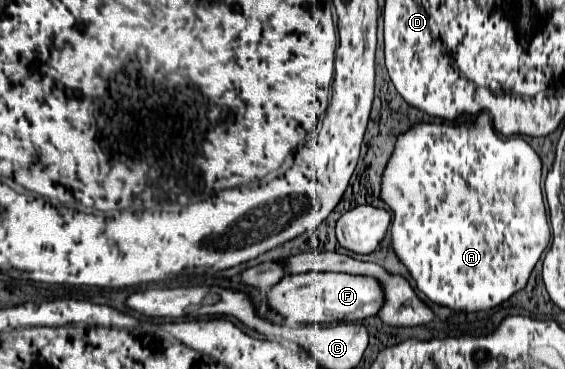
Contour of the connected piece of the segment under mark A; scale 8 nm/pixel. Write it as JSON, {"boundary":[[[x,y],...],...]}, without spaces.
{"boundary":[[[481,114],[475,120],[475,126],[449,126],[449,124],[417,124],[409,132],[401,134],[397,138],[395,152],[385,168],[383,184],[381,184],[381,198],[393,212],[391,222],[391,234],[393,234],[393,250],[401,258],[401,262],[409,268],[411,276],[417,282],[417,288],[431,300],[443,306],[449,306],[451,310],[463,310],[463,312],[479,312],[489,310],[507,298],[511,298],[515,292],[525,288],[531,270],[535,268],[539,256],[547,248],[549,242],[549,222],[547,212],[541,196],[541,160],[535,154],[535,150],[523,140],[523,138],[505,138],[501,140],[499,134],[495,134],[493,124],[489,122],[487,114]]]}

